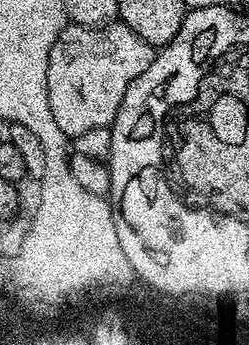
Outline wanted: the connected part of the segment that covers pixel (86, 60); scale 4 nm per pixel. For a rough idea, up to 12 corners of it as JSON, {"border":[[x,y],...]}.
{"border":[[124,21],[62,26],[47,61],[65,135],[109,127],[155,49]]}

